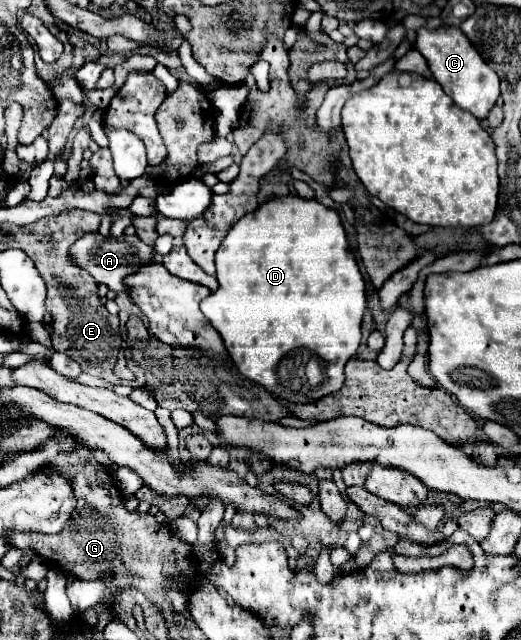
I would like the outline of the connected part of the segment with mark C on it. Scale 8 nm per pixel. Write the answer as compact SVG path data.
M459 27L419 29L415 49L427 59L433 79L443 87L443 91L461 109L473 113L481 123L485 123L491 107L499 97L499 77L489 65L485 65L485 61L481 61L481 55L473 49L465 33L461 33Z

